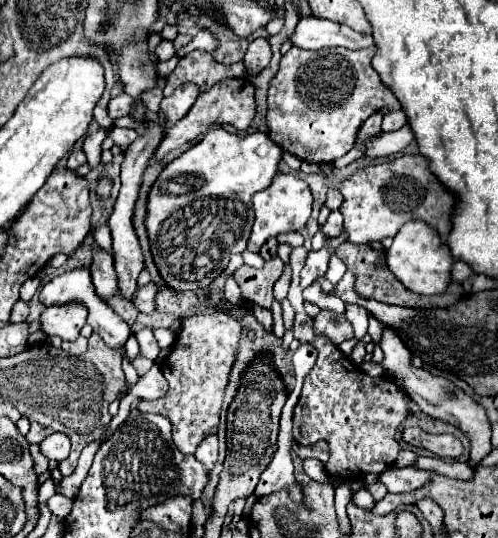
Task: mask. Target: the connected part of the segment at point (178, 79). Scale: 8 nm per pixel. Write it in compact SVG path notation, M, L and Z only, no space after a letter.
M191 51L179 61L175 71L167 77L167 85L163 93L171 95L177 87L185 83L195 83L203 93L223 79L245 79L245 77L247 77L247 69L242 62L221 65L205 51Z

